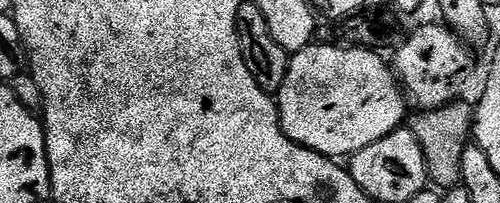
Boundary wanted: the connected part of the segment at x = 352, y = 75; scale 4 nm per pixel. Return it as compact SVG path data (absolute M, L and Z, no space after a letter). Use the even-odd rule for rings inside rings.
M313 44L297 54L291 55L286 80L282 80L282 88L278 95L280 108L280 127L292 142L313 150L333 160L348 160L352 155L362 152L362 148L370 148L378 140L390 136L401 129L409 117L409 103L394 73L372 48L355 44L348 46L319 46Z

